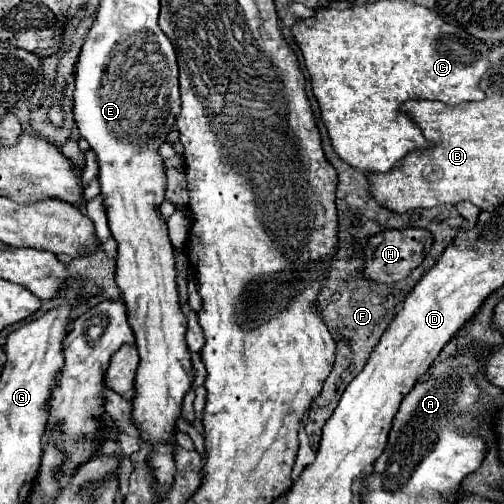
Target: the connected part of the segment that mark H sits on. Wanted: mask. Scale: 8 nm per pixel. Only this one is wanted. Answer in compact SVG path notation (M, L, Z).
M406 228L406 230L386 230L374 236L370 240L370 248L366 248L366 268L364 272L370 276L370 280L378 282L398 282L406 278L416 266L422 264L426 252L430 250L432 234L428 230L420 228Z

